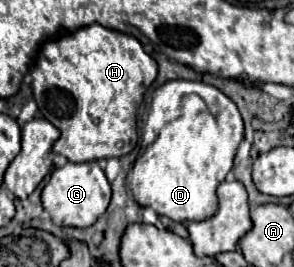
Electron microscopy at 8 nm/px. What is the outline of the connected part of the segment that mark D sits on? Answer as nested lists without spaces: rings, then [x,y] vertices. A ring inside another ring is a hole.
[[[167,81],[153,93],[141,135],[141,155],[131,169],[135,201],[181,223],[209,219],[217,211],[215,189],[231,171],[241,141],[243,119],[225,93],[201,81]]]

